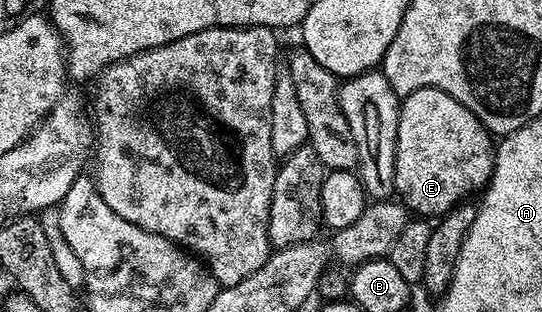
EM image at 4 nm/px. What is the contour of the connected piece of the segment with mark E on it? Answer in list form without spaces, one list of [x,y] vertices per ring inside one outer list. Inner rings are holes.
[[[430,86],[404,95],[397,115],[393,188],[414,215],[446,214],[468,194],[484,191],[493,176],[494,157],[494,139],[459,100]]]

